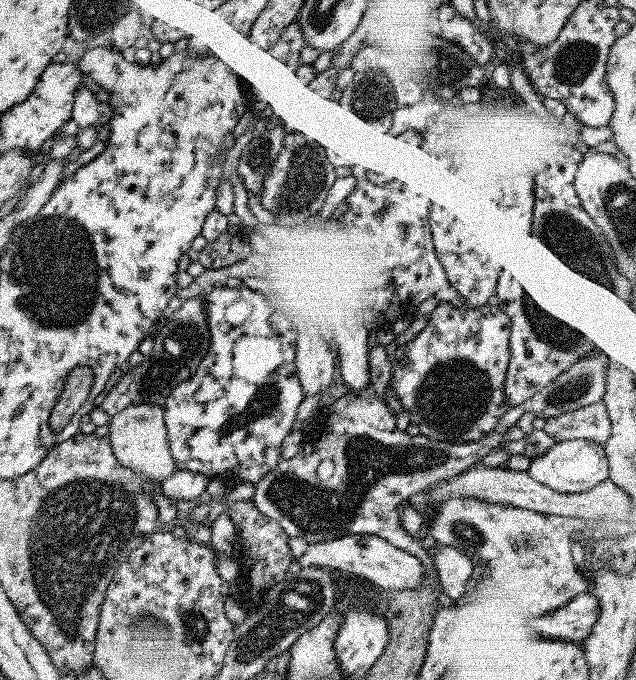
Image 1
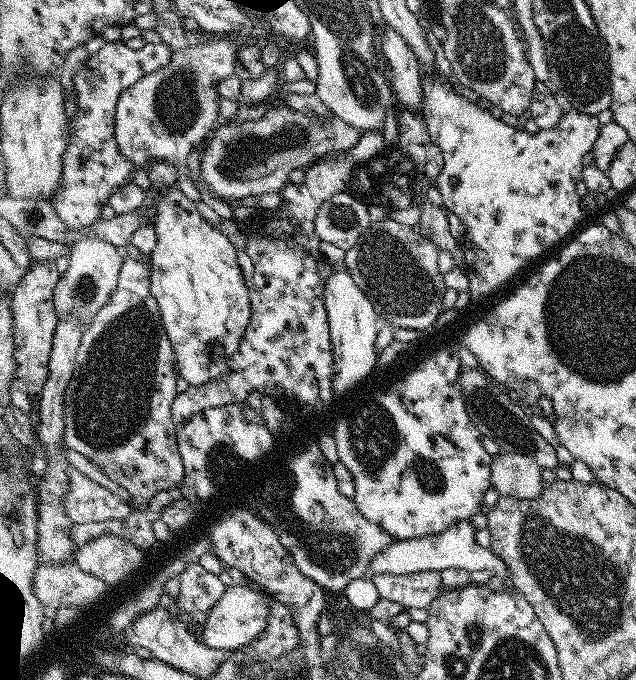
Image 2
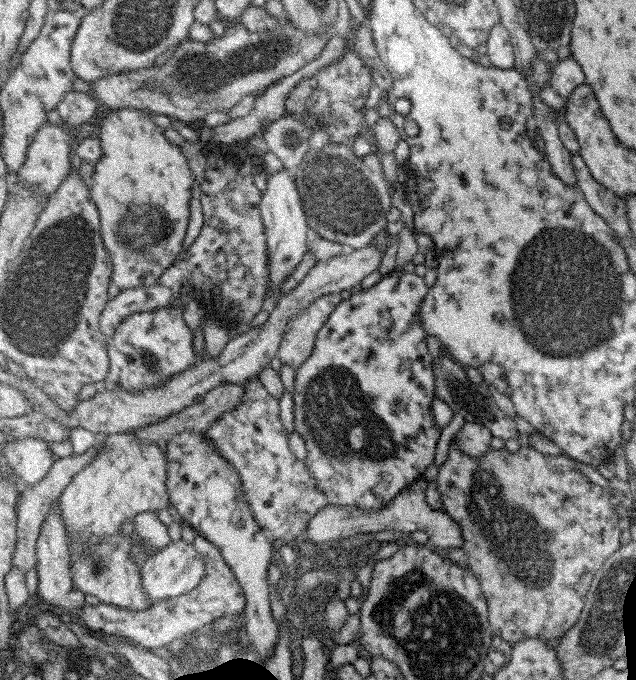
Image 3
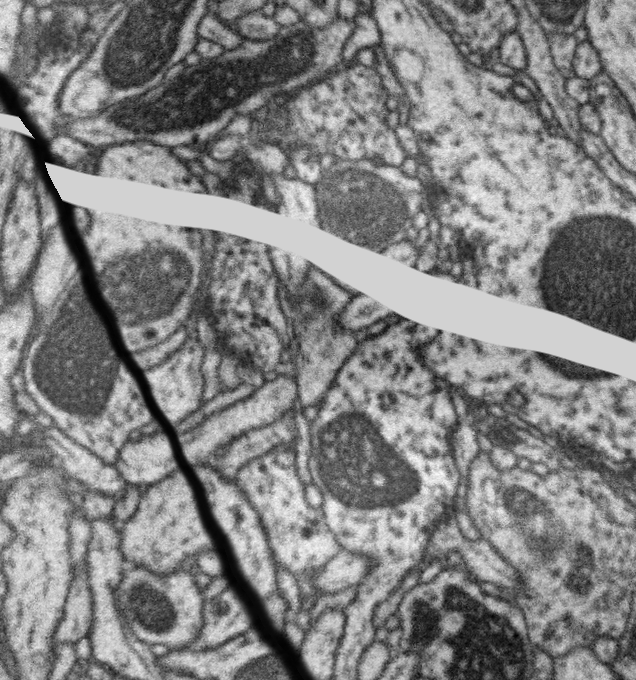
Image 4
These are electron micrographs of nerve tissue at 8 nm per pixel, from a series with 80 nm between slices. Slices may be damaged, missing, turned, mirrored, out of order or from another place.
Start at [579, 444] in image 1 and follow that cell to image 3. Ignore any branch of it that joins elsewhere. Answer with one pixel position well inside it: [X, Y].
[32, 459]

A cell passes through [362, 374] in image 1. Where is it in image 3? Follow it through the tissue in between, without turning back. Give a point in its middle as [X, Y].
[284, 214]

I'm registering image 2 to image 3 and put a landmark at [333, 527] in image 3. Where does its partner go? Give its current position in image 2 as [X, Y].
[384, 566]

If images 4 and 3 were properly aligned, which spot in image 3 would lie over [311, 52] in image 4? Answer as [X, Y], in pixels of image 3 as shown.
[302, 39]

